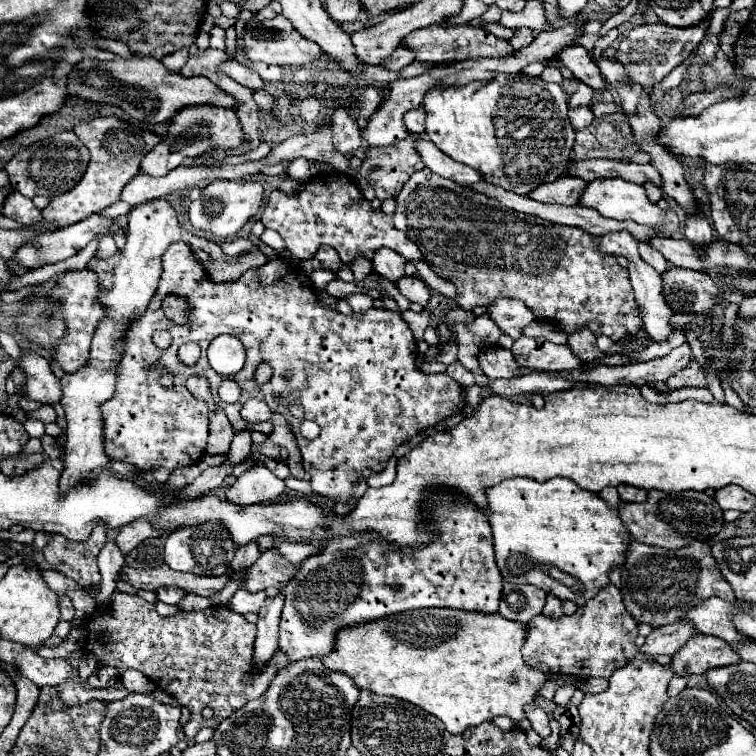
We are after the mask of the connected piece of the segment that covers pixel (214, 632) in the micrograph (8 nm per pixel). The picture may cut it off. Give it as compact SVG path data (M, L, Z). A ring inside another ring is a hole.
M113 591L109 605L105 609L99 609L93 613L93 617L87 621L87 641L85 641L85 651L89 651L99 667L115 667L119 675L123 675L127 669L137 669L145 677L149 677L153 683L159 683L163 691L173 695L179 705L185 705L191 709L193 717L203 713L205 707L213 711L211 719L205 719L205 727L215 729L219 719L225 719L233 713L233 709L243 707L247 701L261 697L273 675L283 669L289 659L287 655L279 649L273 659L253 675L253 639L255 639L257 627L247 623L247 619L231 609L213 605L205 611L199 613L185 613L179 611L171 617L161 617L155 611L153 603L147 603L135 595L127 595L121 591Z

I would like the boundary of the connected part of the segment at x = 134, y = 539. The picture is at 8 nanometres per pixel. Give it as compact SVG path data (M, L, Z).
M137 519L137 523L129 523L119 531L115 541L123 553L129 553L147 537L161 537L161 531L153 531L153 527L149 527L149 521Z

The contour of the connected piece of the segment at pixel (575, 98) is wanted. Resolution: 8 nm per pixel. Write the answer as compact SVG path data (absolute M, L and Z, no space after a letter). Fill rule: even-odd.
M579 83L577 91L569 97L567 105L569 105L569 109L583 107L583 105L589 105L591 103L591 97L593 97L593 89L589 85L585 85L585 83Z

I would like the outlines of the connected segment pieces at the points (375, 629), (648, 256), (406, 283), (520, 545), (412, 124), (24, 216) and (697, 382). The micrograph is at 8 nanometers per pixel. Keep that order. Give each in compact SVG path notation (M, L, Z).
M415 609L385 619L355 625L339 631L335 651L321 657L327 669L345 671L359 689L375 691L377 695L393 695L405 699L445 723L445 727L457 735L471 725L491 721L505 715L509 719L523 721L525 705L537 703L537 693L547 683L547 675L529 667L521 657L521 645L527 637L527 629L509 619L501 619L499 613L477 613L461 609Z
M639 243L639 253L641 253L641 257L643 257L659 275L663 275L663 273L669 269L667 259L665 259L657 249L653 249L649 243Z
M401 277L397 283L399 291L413 303L419 303L419 305L427 305L429 301L429 289L427 285L419 279L419 277Z
M513 477L495 487L487 487L485 495L487 517L495 541L495 559L505 581L531 583L541 587L545 593L553 593L561 599L571 599L577 605L583 605L609 583L609 569L623 565L625 551L631 543L629 531L623 527L617 509L609 507L597 493L589 493L565 477L553 477L545 483Z
M417 107L417 109L411 109L405 113L405 125L409 131L413 133L425 133L425 109L423 107Z
M11 191L5 197L3 215L9 219L15 219L17 223L23 223L23 225L33 225L33 223L41 221L41 211L33 205L33 201L29 197L21 195L19 191Z
M691 361L683 371L675 373L669 381L667 381L669 389L679 389L679 387L707 387L707 381L705 381L705 375L703 371L699 369L699 365L695 361Z

